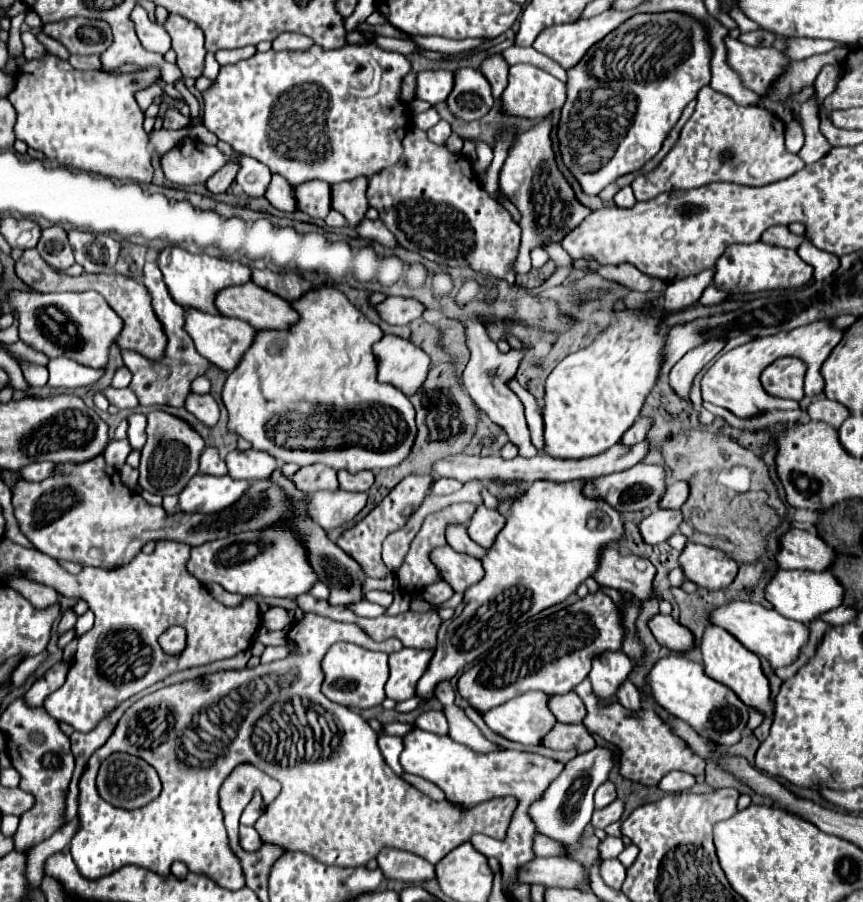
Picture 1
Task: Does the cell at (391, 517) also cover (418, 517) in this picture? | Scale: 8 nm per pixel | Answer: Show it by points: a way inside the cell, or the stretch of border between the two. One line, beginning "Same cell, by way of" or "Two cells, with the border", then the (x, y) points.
Two cells, with the border (389, 572), (381, 557), (384, 540), (390, 534), (404, 528), (412, 514), (417, 510)

